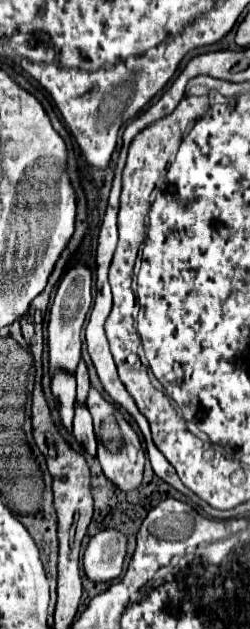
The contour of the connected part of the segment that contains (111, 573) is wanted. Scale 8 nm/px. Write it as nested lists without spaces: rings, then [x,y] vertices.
[[[105,529],[91,537],[85,555],[85,575],[91,581],[113,581],[121,575],[127,553],[127,537],[117,529]]]

